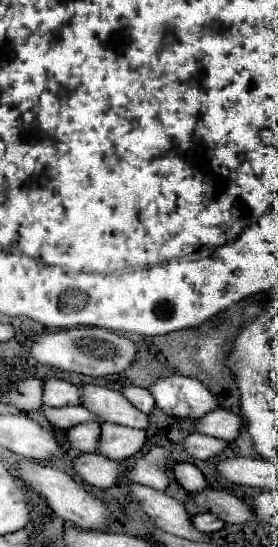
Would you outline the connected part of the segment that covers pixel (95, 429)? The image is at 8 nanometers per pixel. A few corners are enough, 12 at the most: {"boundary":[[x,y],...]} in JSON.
{"boundary":[[99,425],[67,429],[67,439],[81,453],[95,453]]}

